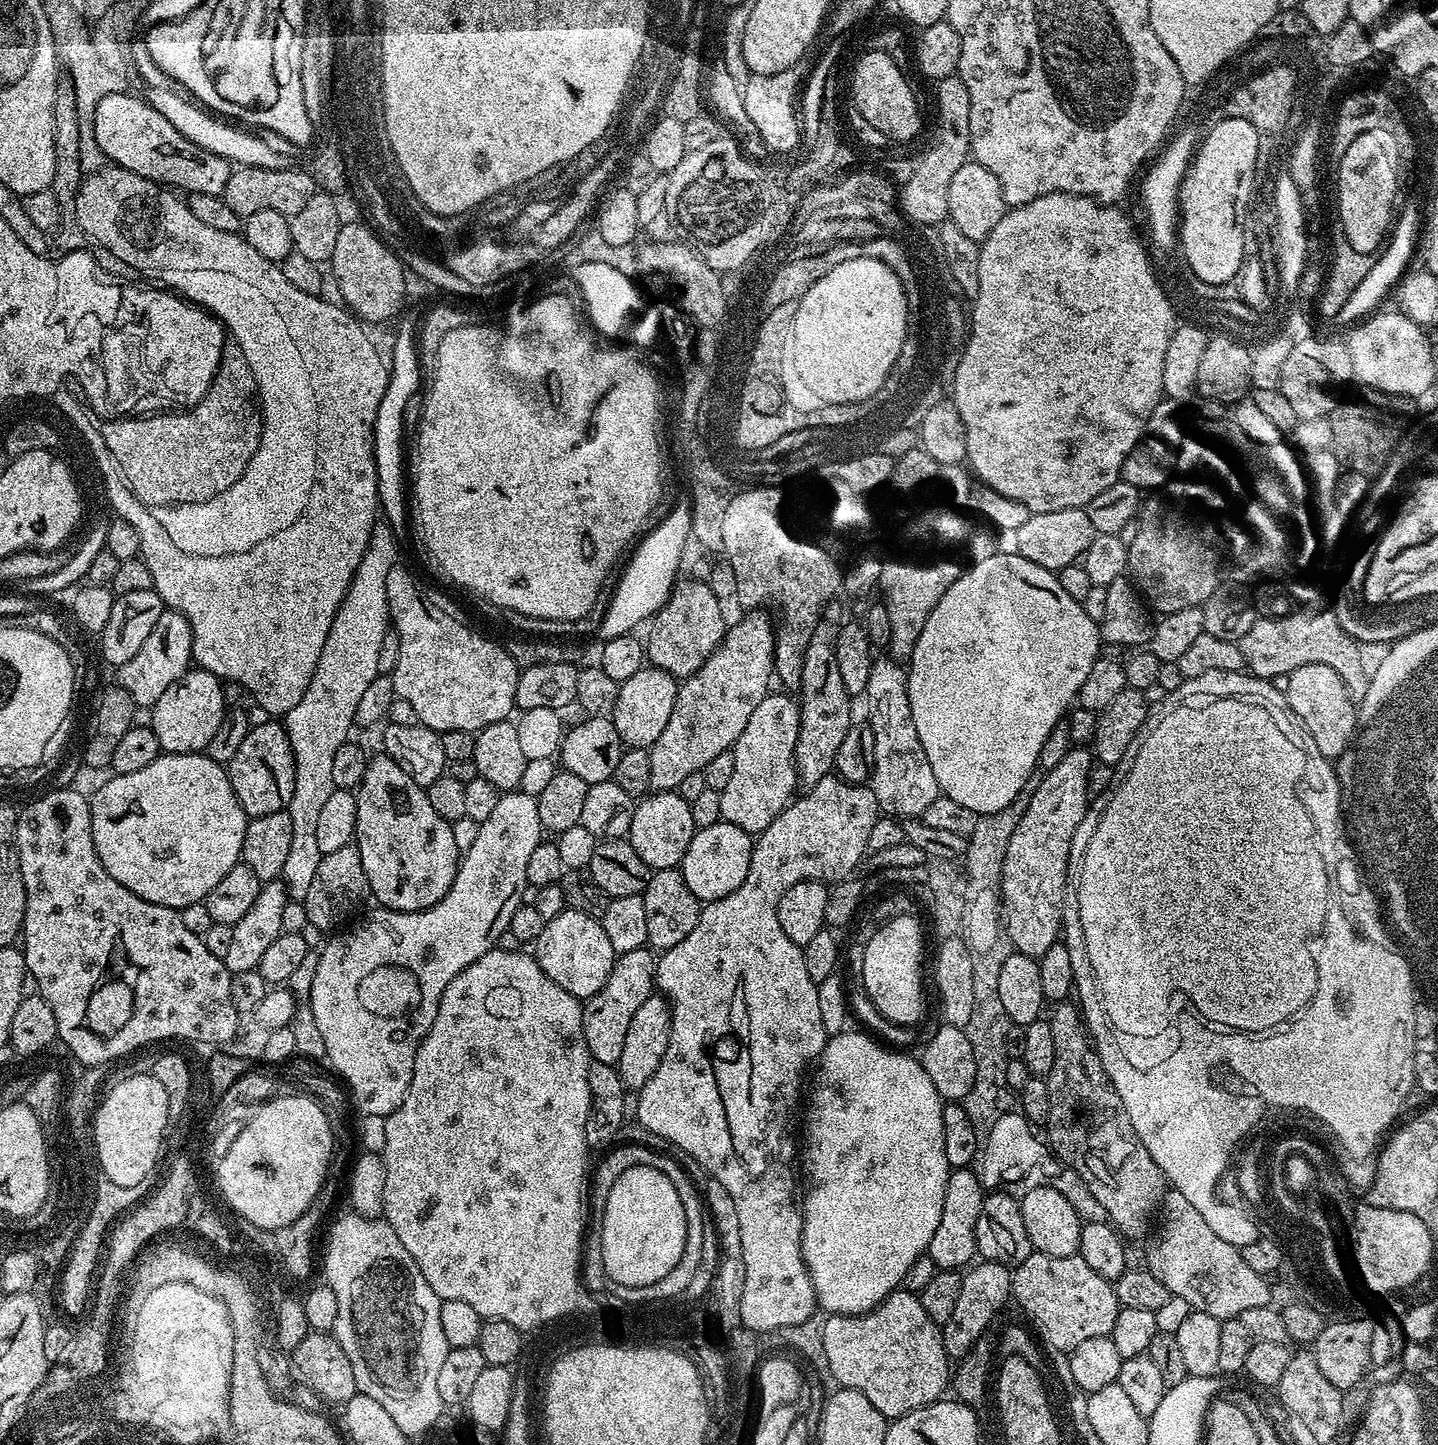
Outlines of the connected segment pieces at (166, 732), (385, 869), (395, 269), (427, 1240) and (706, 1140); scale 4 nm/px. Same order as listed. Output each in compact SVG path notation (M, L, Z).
M196 666L185 672L182 678L178 678L178 682L168 687L162 693L162 698L158 698L158 702L152 705L150 726L165 753L203 753L210 738L214 738L214 730L218 730L218 726L224 721L225 711L224 684L205 668Z
M383 754L373 755L369 759L366 766L366 774L362 778L360 787L355 789L356 805L358 806L358 818L356 819L356 834L354 837L354 845L358 850L358 854L362 858L362 870L366 874L369 882L369 890L371 899L377 900L379 907L384 910L394 912L421 912L430 906L437 904L444 895L450 890L450 886L454 882L456 872L460 868L460 857L462 853L458 850L458 842L454 842L454 830L449 821L443 820L438 814L438 810L434 810L434 806L430 806L430 798L427 791L419 784L414 782L414 778L410 778L410 774L406 774L406 770L402 770L402 766L398 766L396 762L390 759L389 756Z
M341 223L330 261L336 288L340 291L339 299L364 322L388 320L391 316L401 315L399 312L404 304L404 274L406 275L400 257L369 228L364 224Z
M497 946L491 952L482 954L482 958L478 958L470 966L466 966L466 970L458 973L454 978L454 982L450 982L450 986L446 986L446 990L442 994L440 1005L438 1006L438 1014L434 1018L434 1026L430 1026L426 1038L418 1046L418 1054L414 1058L414 1070L410 1078L410 1086L406 1090L406 1098L402 1102L402 1106L398 1106L398 1110L391 1112L384 1121L386 1142L384 1143L384 1151L382 1153L385 1166L382 1216L394 1230L394 1234L398 1234L402 1246L406 1246L406 1250L410 1250L414 1262L418 1262L422 1274L428 1279L430 1286L435 1292L440 1295L441 1301L453 1300L454 1302L466 1302L466 1306L472 1306L477 1314L488 1322L501 1320L521 1330L527 1330L527 1328L539 1330L543 1321L553 1320L556 1316L561 1316L561 1313L575 1310L584 1304L584 1294L577 1287L577 1279L582 1275L582 1253L586 1247L584 1227L588 1224L588 1212L590 1213L590 1163L588 1164L590 1149L586 1136L586 1126L588 1125L588 1117L592 1115L592 1099L590 1098L588 1071L594 1061L588 1053L588 1047L586 1046L584 1009L581 1000L574 994L562 990L562 986L558 986L558 982L554 982L548 977L542 970L542 966L536 961L535 955L528 953L527 956L524 953L527 951L516 951L520 952L507 952L503 946Z
M829 774L823 776L821 780L811 785L807 789L808 792L804 797L801 795L799 799L788 805L784 809L782 814L778 814L778 818L774 818L774 822L770 822L770 826L766 826L766 830L759 833L755 837L752 846L752 861L750 862L750 870L746 874L746 882L742 882L742 886L738 886L738 890L734 890L730 894L726 894L726 898L721 900L713 900L711 902L705 903L700 909L700 917L698 918L698 926L694 926L694 930L690 930L690 934L686 934L686 938L682 938L682 942L678 942L678 946L673 948L665 948L659 953L656 962L656 982L655 987L659 989L661 993L666 997L668 1002L668 1007L672 1009L672 1033L670 1034L670 1042L668 1043L668 1049L666 1054L662 1058L662 1066L658 1066L658 1070L654 1074L654 1078L650 1078L650 1082L646 1082L646 1086L639 1089L638 1095L640 1096L636 1100L636 1116L640 1127L645 1128L646 1131L653 1132L668 1144L672 1143L674 1147L681 1148L681 1153L684 1156L692 1156L697 1162L704 1168L705 1173L709 1177L717 1179L718 1182L722 1182L723 1186L726 1186L726 1190L730 1190L730 1198L734 1198L734 1206L738 1210L738 1226L742 1230L742 1262L743 1267L743 1280L741 1282L741 1294L740 1294L740 1323L745 1329L750 1331L764 1331L767 1334L774 1334L778 1330L782 1330L786 1326L798 1326L802 1322L813 1319L818 1312L818 1305L816 1302L816 1291L812 1285L812 1275L808 1273L808 1267L804 1264L804 1245L802 1243L804 1238L804 1218L802 1215L801 1205L798 1203L798 1196L796 1200L796 1111L801 1111L802 1100L800 1104L800 1087L804 1084L803 1072L807 1070L808 1063L819 1061L820 1057L824 1055L824 1045L828 1043L830 1037L824 1030L822 1024L822 1010L818 1008L818 985L813 982L810 978L810 973L806 970L806 962L804 961L804 950L801 945L794 943L790 938L786 938L786 930L782 930L778 918L778 908L780 906L780 899L786 890L790 890L790 886L794 886L798 882L803 880L819 880L821 882L839 882L842 880L847 880L853 875L852 872L860 864L860 859L863 858L864 852L869 851L868 839L870 838L870 832L874 830L874 822L878 818L878 805L876 802L876 795L872 793L871 787L865 786L863 784L850 784L847 780L840 779L839 775Z

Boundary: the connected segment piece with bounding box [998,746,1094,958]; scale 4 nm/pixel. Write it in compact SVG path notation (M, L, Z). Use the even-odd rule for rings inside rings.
M1071 747L1060 762L1043 773L1044 781L1031 789L1028 796L1028 808L1024 817L1018 822L1017 829L1010 840L1004 863L998 868L1002 893L1002 915L1006 921L1008 936L1013 949L1023 956L1044 958L1052 948L1052 943L1062 936L1064 919L1064 891L1068 882L1068 863L1074 859L1074 830L1078 822L1088 813L1088 779L1092 776L1094 756L1087 747Z

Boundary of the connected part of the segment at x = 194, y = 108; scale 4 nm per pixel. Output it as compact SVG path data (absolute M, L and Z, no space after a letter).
M171 87L148 88L146 92L148 105L154 110L158 110L158 114L162 114L162 118L166 118L166 122L170 122L170 126L178 129L187 140L202 146L202 150L210 150L223 160L246 168L286 170L293 167L293 157L278 154L272 147L266 146L266 142L262 142L262 138L255 131L245 130L232 122L225 122L213 115L211 111L205 110L199 103L193 102L191 99L183 100L179 96L179 94L181 95L179 91L176 91L177 93L172 91Z

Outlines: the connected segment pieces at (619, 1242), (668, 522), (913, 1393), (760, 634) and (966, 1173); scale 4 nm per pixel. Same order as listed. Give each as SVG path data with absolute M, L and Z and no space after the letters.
M634 1166L614 1182L602 1209L598 1243L609 1281L624 1290L648 1290L680 1264L688 1244L688 1212L667 1171Z
M681 495L672 510L670 515L662 520L654 528L654 530L645 533L641 540L637 543L638 548L635 550L630 562L627 564L617 588L613 589L612 600L608 603L607 610L601 615L600 620L600 637L601 641L609 640L610 638L622 637L629 635L636 630L636 626L643 621L649 621L656 615L662 605L665 604L666 598L672 593L672 588L679 577L680 555L682 553L684 541L692 530L694 500L688 496Z
M871 1312L856 1316L856 1332L860 1332L860 1336L848 1336L852 1316L832 1314L827 1319L820 1330L822 1350L826 1350L826 1362L830 1362L834 1378L838 1378L841 1388L853 1388L870 1398L870 1406L885 1418L905 1416L922 1406L930 1406L945 1395L944 1387L950 1384L950 1357L944 1348L941 1325L932 1320L930 1314L926 1314L924 1320L920 1320L920 1316L900 1316L900 1320L892 1320L892 1328L908 1328L908 1332L876 1332L876 1336L864 1336L864 1320L872 1320Z
M748 614L745 620L740 620L737 624L733 623L728 631L724 634L724 640L716 647L714 654L704 663L697 672L687 677L676 689L676 701L674 702L674 710L670 713L670 722L666 722L666 730L662 730L662 734L658 737L658 742L654 742L650 749L650 789L652 792L671 792L679 789L680 783L684 781L689 774L695 772L703 772L706 762L710 762L713 758L718 758L718 754L729 751L735 745L736 740L742 734L742 730L746 730L746 722L750 722L750 714L754 714L754 710L758 707L758 702L762 702L762 698L769 695L770 687L768 683L774 680L774 646L776 645L776 633L774 631L773 621L768 621L766 617L760 616L764 614Z
M971 1167L949 1171L942 1202L942 1218L938 1218L938 1230L934 1230L934 1238L930 1238L926 1253L936 1263L937 1269L960 1270L977 1259L976 1227L985 1195L986 1189Z

